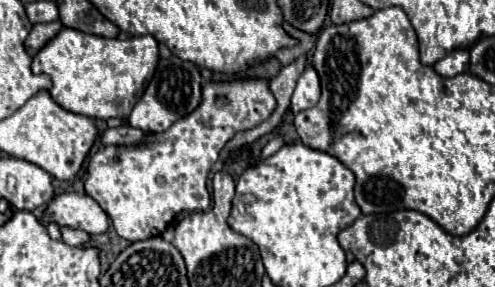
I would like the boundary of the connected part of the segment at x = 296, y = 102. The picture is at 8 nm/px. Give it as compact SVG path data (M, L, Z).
M310 65L306 67L306 71L296 83L296 89L292 95L292 111L298 113L304 109L310 109L312 105L316 105L318 99L320 99L320 77L316 69Z

